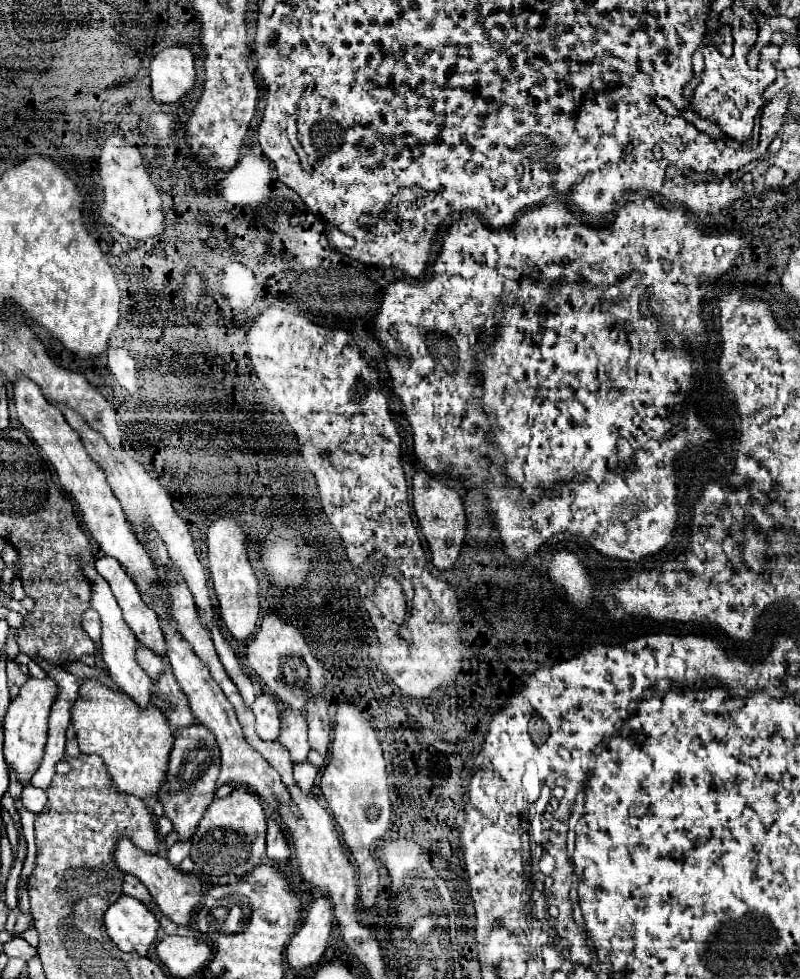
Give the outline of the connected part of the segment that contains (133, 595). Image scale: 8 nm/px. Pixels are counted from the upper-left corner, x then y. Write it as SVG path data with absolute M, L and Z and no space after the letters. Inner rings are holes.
M99 557L97 573L109 583L109 587L123 611L125 623L131 627L131 631L137 635L137 639L151 651L165 655L167 645L165 645L163 631L157 621L157 613L141 599L135 583L131 579L127 579L129 575L123 571L123 567L111 557Z

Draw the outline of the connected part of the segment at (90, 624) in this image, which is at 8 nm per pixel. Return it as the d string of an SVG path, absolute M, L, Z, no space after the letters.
M90 609L90 620L86 620L85 627L85 615L83 615L83 629L87 631L87 635L93 639L93 643L99 643L101 641L101 621L99 614Z

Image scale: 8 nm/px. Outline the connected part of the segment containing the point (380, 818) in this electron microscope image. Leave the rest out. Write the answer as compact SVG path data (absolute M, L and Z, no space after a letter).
M341 703L335 717L335 737L331 743L331 761L319 779L319 789L341 827L343 841L351 849L355 865L359 869L361 903L373 907L379 891L381 863L373 853L373 843L383 839L391 827L391 799L389 789L395 787L395 777L387 777L389 767L383 761L381 745L375 737L371 723L347 703Z

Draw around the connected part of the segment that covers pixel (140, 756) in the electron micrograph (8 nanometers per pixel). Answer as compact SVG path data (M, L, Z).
M87 677L81 681L79 697L71 707L71 723L81 753L101 755L119 791L127 791L139 799L157 795L167 773L175 733L155 705L141 711L121 689L111 689L97 677Z

